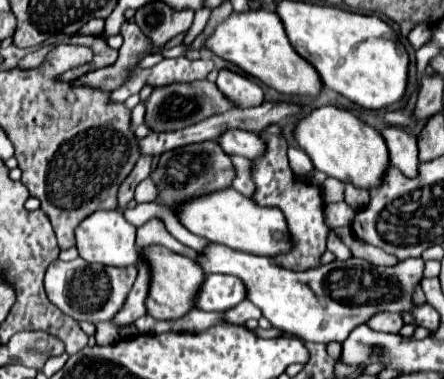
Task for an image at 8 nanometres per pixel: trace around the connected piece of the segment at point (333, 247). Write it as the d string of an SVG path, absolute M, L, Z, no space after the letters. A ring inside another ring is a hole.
M332 233L328 235L328 251L332 251L336 255L336 259L348 259L352 255L350 249L340 239L334 239Z

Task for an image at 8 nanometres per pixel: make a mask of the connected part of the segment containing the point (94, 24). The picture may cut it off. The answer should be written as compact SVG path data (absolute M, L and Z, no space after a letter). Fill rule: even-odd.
M93 17L78 31L78 35L97 35L104 30L105 20Z

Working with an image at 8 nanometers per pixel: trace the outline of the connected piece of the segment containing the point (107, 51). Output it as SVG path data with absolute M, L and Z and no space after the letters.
M86 37L86 43L88 47L94 51L94 59L82 67L76 67L72 69L72 79L84 75L86 71L92 71L96 67L106 67L108 63L114 63L116 57L118 57L118 51L108 47L108 43L104 39L98 39L98 37Z

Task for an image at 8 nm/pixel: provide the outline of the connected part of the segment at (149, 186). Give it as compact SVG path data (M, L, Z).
M148 177L148 179L144 179L144 181L136 187L136 195L134 195L134 199L136 199L138 203L154 201L154 199L156 199L156 185L152 183L152 179L150 179L150 177Z

